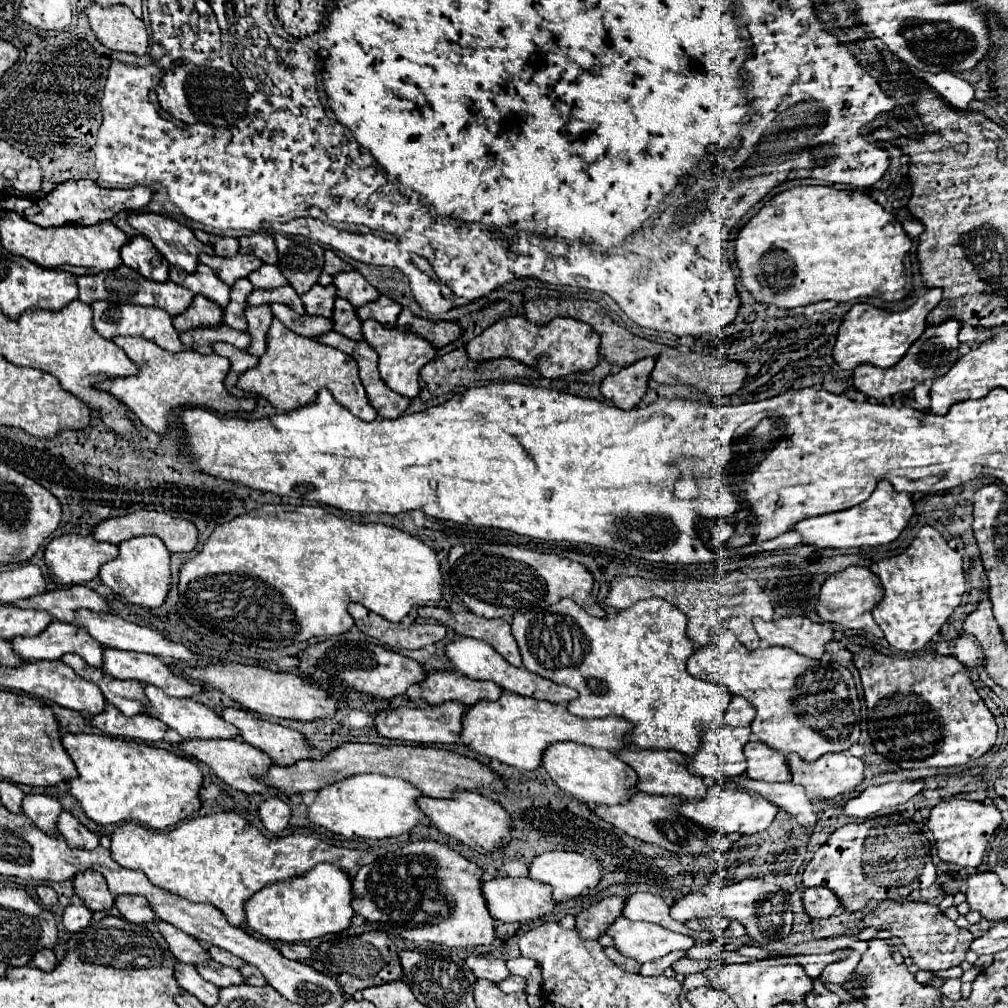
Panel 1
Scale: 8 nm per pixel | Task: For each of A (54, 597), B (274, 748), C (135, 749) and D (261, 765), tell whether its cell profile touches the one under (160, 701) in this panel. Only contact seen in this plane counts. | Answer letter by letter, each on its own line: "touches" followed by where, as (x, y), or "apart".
A: apart
B: touches (229, 723)
C: apart
D: touches (211, 738)

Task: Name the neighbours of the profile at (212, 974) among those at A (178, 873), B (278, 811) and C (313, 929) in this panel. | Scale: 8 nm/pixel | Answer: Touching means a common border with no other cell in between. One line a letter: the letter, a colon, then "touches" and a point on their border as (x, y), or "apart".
A: apart
B: apart
C: apart

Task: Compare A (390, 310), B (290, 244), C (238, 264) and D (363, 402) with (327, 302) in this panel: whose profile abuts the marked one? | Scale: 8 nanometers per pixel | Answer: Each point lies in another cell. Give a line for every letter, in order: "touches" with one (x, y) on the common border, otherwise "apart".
A: apart
B: touches (309, 289)
C: apart
D: apart

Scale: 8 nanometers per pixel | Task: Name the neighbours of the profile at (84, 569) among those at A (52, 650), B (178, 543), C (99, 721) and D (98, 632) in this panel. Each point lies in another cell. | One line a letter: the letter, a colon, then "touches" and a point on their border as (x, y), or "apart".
A: apart
B: touches (102, 541)
C: apart
D: apart

